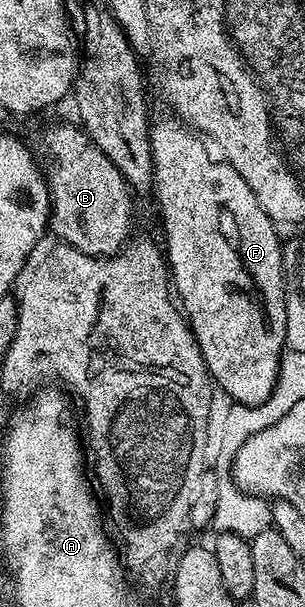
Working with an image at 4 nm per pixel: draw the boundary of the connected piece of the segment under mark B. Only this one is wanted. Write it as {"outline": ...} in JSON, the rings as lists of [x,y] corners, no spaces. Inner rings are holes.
{"outline":[[[57,125],[54,129],[47,130],[41,137],[41,145],[49,156],[47,180],[51,202],[51,233],[57,236],[58,242],[83,251],[88,257],[96,259],[116,257],[131,237],[129,228],[133,225],[134,194],[123,179],[123,175],[115,167],[115,163],[107,159],[105,152],[89,138],[84,128],[74,125]]]}

